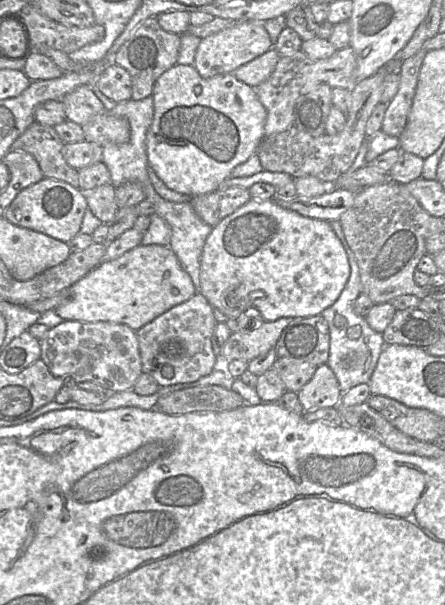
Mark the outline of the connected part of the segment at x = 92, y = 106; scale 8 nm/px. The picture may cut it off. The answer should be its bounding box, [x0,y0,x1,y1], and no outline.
[62,85,107,125]

